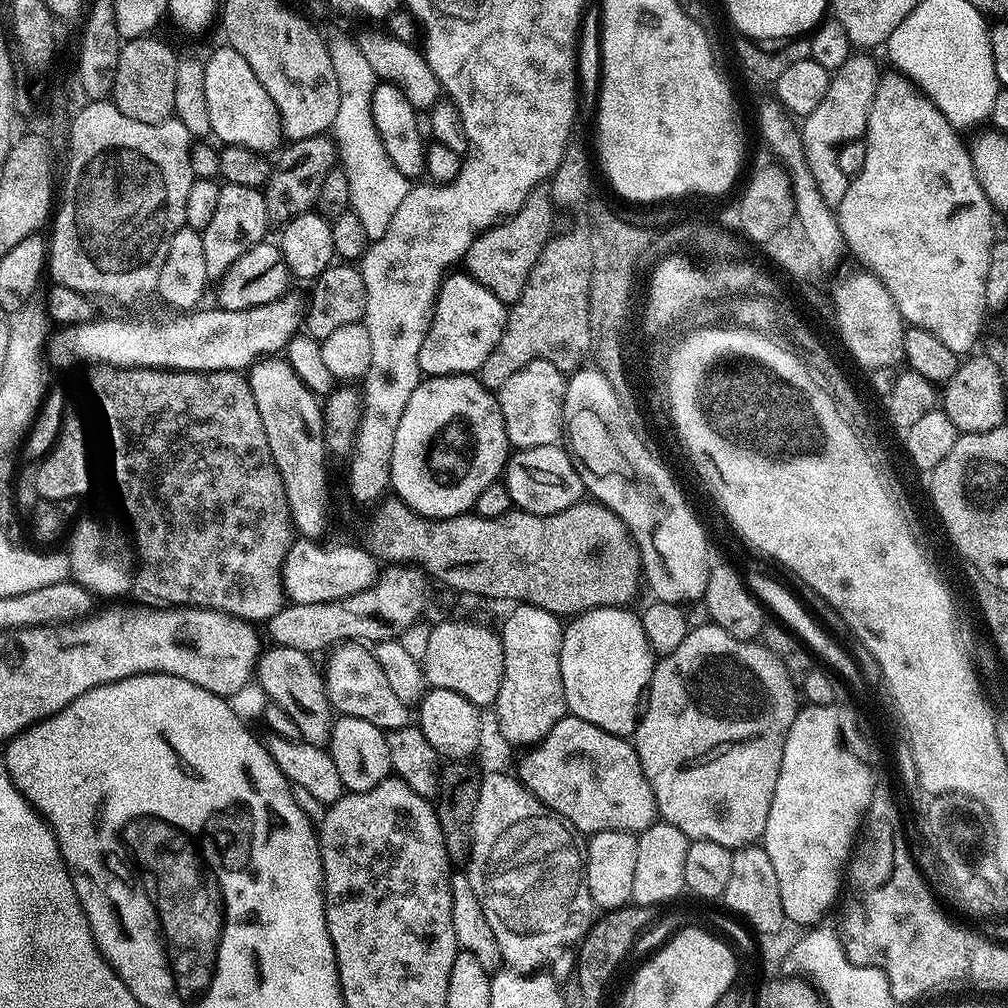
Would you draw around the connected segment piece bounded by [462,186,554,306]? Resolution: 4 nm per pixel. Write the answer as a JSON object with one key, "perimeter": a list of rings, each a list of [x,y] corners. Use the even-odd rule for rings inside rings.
{"perimeter":[[[543,187],[535,188],[528,196],[528,201],[515,214],[507,217],[495,228],[481,232],[475,242],[466,250],[462,264],[463,267],[468,267],[465,268],[467,275],[473,276],[482,286],[486,286],[490,290],[490,294],[494,294],[494,298],[498,298],[505,306],[511,306],[520,297],[526,286],[526,278],[530,274],[530,270],[534,270],[534,262],[538,262],[538,254],[542,254],[549,236],[553,235],[554,221],[548,217],[548,202],[549,200],[545,199]]]}

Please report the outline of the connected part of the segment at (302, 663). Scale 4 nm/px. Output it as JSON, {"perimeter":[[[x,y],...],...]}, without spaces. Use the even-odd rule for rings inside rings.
{"perimeter":[[[272,646],[263,653],[262,659],[256,665],[254,673],[255,679],[260,679],[260,684],[264,687],[267,699],[271,703],[282,706],[290,718],[294,718],[294,726],[298,726],[300,739],[308,744],[313,744],[319,748],[327,745],[328,739],[332,737],[332,722],[334,719],[334,709],[328,691],[324,685],[324,673],[318,667],[309,653],[302,650],[290,650]]]}

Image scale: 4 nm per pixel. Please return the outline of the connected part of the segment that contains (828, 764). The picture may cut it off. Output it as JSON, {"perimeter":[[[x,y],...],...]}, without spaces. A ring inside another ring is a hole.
{"perimeter":[[[817,704],[797,711],[786,738],[778,786],[774,786],[770,818],[766,818],[762,837],[774,874],[778,874],[784,915],[791,923],[808,924],[804,926],[819,925],[824,912],[837,903],[862,817],[872,801],[873,769],[860,768],[836,744],[836,716],[836,711],[828,712],[826,706]]]}

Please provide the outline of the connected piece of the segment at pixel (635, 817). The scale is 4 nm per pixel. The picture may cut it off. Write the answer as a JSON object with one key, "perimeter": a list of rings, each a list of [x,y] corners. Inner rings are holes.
{"perimeter":[[[566,714],[550,730],[539,745],[533,747],[520,762],[518,779],[524,787],[540,797],[548,808],[553,808],[562,818],[569,820],[581,834],[593,832],[645,832],[657,823],[658,813],[654,790],[646,782],[646,774],[640,769],[636,745],[631,739],[615,736],[577,716]]]}

